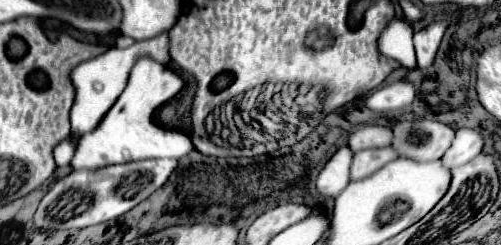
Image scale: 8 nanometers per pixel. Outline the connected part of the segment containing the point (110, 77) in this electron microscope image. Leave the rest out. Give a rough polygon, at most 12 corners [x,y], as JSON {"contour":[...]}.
{"contour":[[168,31],[71,72],[71,136],[53,150],[67,166],[75,140],[97,128],[139,56],[170,61]]}

